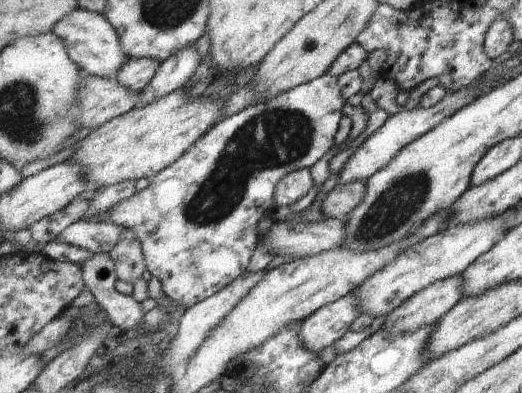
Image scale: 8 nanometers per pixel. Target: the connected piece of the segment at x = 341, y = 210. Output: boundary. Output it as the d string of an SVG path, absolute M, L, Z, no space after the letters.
M365 182L335 185L321 201L321 213L326 218L342 218L364 199Z

